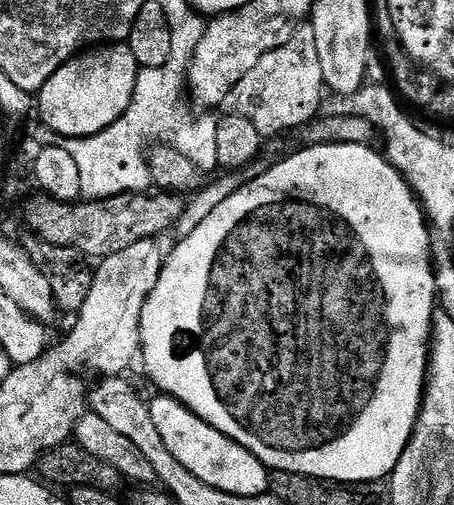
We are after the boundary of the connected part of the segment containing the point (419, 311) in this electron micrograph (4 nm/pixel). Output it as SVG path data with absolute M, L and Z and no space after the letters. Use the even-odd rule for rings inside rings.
M308 145L308 146L307 146L307 147L304 147L304 150L302 150L302 151L301 151L301 153L296 153L296 154L294 154L294 155L293 155L293 157L288 157L288 158L286 158L286 159L285 159L285 161L279 161L279 160L277 160L277 161L276 161L276 162L275 162L275 163L274 163L274 164L273 164L273 165L272 165L272 167L271 167L271 168L270 168L270 169L269 169L269 170L268 170L268 172L266 172L266 175L262 175L262 177L261 177L261 178L260 178L260 179L255 179L255 181L254 181L254 182L252 182L252 183L250 183L250 184L249 184L249 185L248 185L248 186L244 186L244 187L242 187L242 189L241 189L241 190L240 190L240 191L235 191L235 193L234 193L234 195L230 195L230 197L229 197L229 199L228 199L228 201L226 201L226 202L224 202L224 203L221 203L221 204L219 204L219 206L218 206L218 207L217 207L217 208L215 208L215 210L214 210L214 211L213 211L213 212L211 212L211 214L210 214L210 215L209 215L209 216L207 216L207 218L206 218L206 219L205 219L205 220L203 220L203 222L202 222L202 224L204 224L204 279L188 279L188 287L157 287L157 286L156 286L156 287L154 287L154 289L153 289L153 290L152 290L152 291L150 291L150 295L149 295L149 297L148 297L148 298L147 298L147 299L146 299L146 303L145 303L145 306L144 306L144 308L142 308L142 315L141 315L141 341L140 341L140 348L141 348L141 350L142 350L142 363L143 363L143 361L144 361L144 365L145 365L145 367L146 367L146 368L148 368L148 377L149 377L149 379L150 379L150 380L152 380L152 381L153 381L153 383L154 383L154 384L156 384L156 385L157 385L157 387L158 387L158 388L160 388L160 389L157 389L157 390L159 390L159 392L160 392L160 393L161 393L161 394L164 394L164 395L167 395L167 396L169 396L169 397L173 397L173 399L175 399L175 401L180 401L180 402L181 402L181 403L183 403L183 405L185 405L185 407L187 407L187 408L188 408L188 410L189 410L189 411L190 411L190 412L192 412L192 413L193 413L193 414L194 414L194 415L198 415L198 416L199 416L199 417L201 417L201 418L202 418L202 420L204 420L204 421L205 421L205 423L207 423L207 425L209 425L209 426L210 426L210 427L214 427L214 428L215 428L215 429L217 429L217 431L218 431L218 432L219 432L219 433L221 433L221 434L222 434L222 435L226 435L226 436L227 436L227 437L229 437L229 439L231 439L231 441L237 441L237 442L238 442L238 444L240 444L240 445L241 445L241 446L242 446L242 447L246 447L246 448L247 448L247 449L249 449L249 451L251 451L251 453L252 453L252 454L253 454L253 455L254 455L254 456L255 456L255 457L257 457L257 459L258 459L258 460L259 460L259 461L261 461L261 462L262 462L262 463L263 463L263 465L264 465L264 468L265 468L265 469L267 469L267 470L269 470L269 471L275 471L275 472L278 472L278 473L297 473L297 474L298 474L298 475L306 475L306 476L307 476L307 477L316 477L316 478L318 478L318 479L319 479L319 480L320 480L320 481L343 481L343 482L345 482L345 483L359 483L359 482L361 482L361 481L378 481L378 482L383 482L383 481L384 481L384 480L385 480L385 479L388 479L388 478L391 478L391 475L392 475L392 472L393 472L393 471L394 471L394 467L395 467L395 466L396 466L396 464L397 464L397 463L398 463L398 459L402 459L402 451L406 451L406 447L407 447L407 446L408 446L408 444L409 444L409 443L410 443L410 439L411 439L411 438L412 438L412 432L413 432L413 431L414 431L414 427L415 427L415 426L416 426L416 420L417 420L417 419L418 419L418 415L419 415L419 414L420 414L420 400L421 400L421 399L422 399L422 398L424 398L424 378L425 378L425 377L427 377L427 375L428 375L428 351L429 351L429 348L430 348L430 342L431 342L431 340L432 340L432 318L433 318L433 317L435 317L435 316L436 316L436 314L437 314L437 312L438 312L438 298L437 298L437 296L436 296L436 271L435 271L435 268L434 268L434 266L433 266L433 263L432 263L432 237L431 237L431 236L430 236L430 222L429 222L429 220L428 220L428 218L427 218L427 216L426 216L426 214L425 214L425 211L424 211L424 206L423 206L423 205L421 205L421 203L420 203L420 199L419 199L419 197L417 197L417 196L416 196L416 194L415 194L415 193L413 193L413 191L412 191L412 189L411 189L411 187L409 187L409 185L408 185L408 183L407 183L407 181L405 181L405 180L404 180L404 177L403 177L403 175L401 175L401 174L400 174L400 172L399 172L399 171L397 171L397 169L396 169L396 168L395 168L395 167L393 167L393 166L392 166L392 163L391 163L391 161L389 161L389 160L388 160L388 158L387 158L387 156L385 156L385 154L384 154L384 153L383 153L383 152L380 152L380 153L375 153L375 151L374 151L374 150L375 150L375 148L373 148L373 146L372 146L372 145Z

